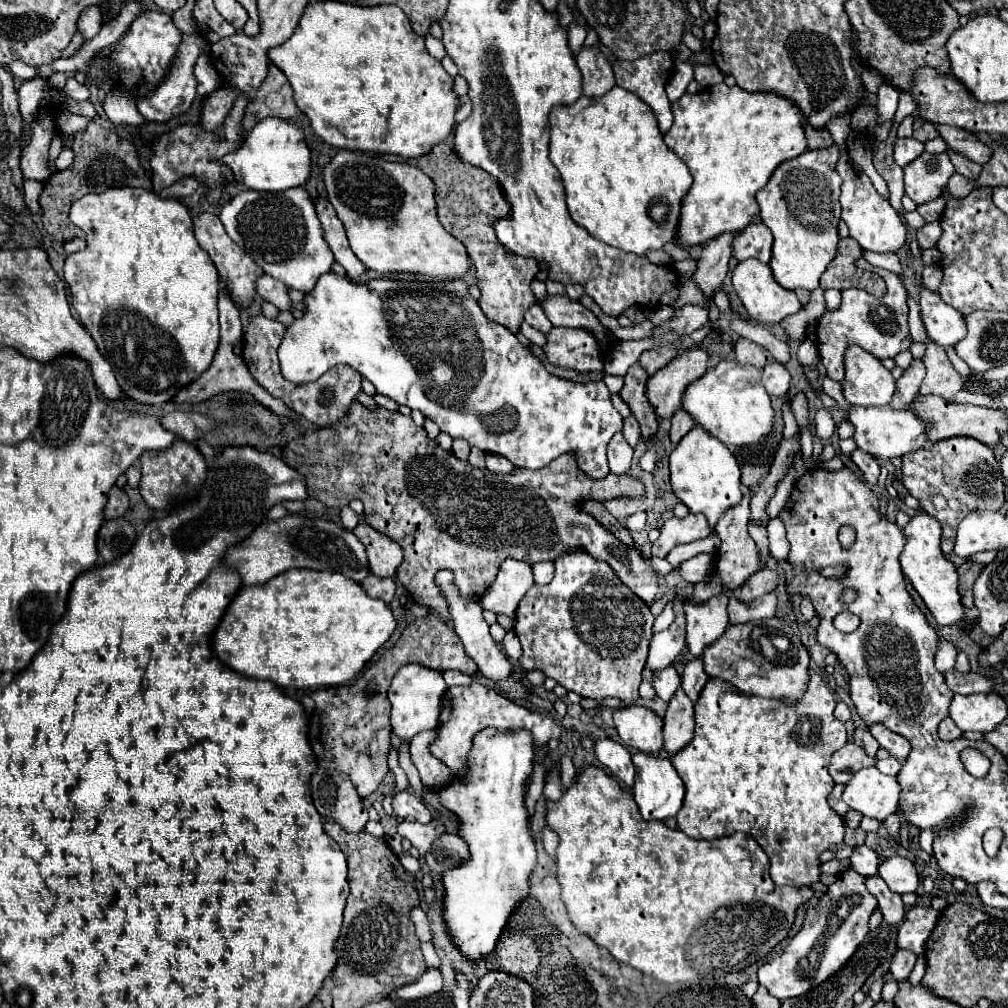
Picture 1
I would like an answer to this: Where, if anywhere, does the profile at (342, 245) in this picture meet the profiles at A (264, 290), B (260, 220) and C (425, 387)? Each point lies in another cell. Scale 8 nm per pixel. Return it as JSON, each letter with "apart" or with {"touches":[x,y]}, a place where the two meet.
{"A":"apart","B":{"touches":[323,230]},"C":{"touches":[351,279]}}

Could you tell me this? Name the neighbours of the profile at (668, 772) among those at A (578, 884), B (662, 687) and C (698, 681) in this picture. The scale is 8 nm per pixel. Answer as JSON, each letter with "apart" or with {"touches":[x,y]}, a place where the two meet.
{"A":{"touches":[641,813]},"B":"apart","C":"apart"}

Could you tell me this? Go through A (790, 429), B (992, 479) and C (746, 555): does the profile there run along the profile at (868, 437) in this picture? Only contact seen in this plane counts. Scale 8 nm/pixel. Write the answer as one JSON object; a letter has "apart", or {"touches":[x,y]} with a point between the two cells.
{"A":"apart","B":{"touches":[915,450]},"C":"apart"}

